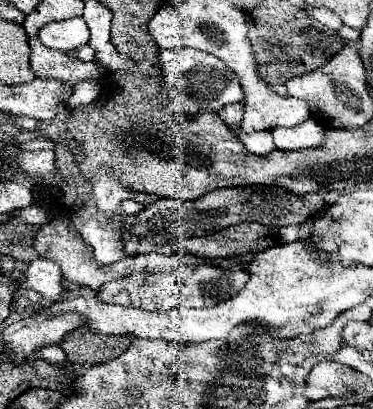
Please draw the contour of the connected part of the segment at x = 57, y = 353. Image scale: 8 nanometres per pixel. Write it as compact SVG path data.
M59 344L55 346L47 346L43 350L37 352L37 358L45 360L45 362L51 362L51 366L67 366L67 360L65 360L65 354L61 350Z

